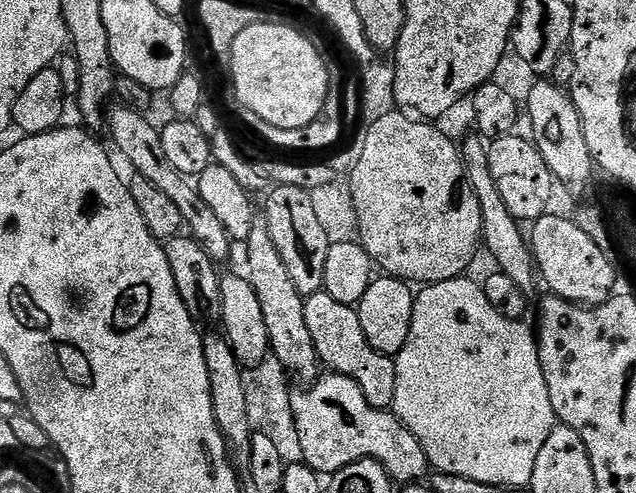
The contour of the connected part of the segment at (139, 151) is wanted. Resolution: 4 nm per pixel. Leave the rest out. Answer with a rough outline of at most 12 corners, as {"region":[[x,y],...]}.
{"region":[[121,104],[110,138],[131,171],[180,208],[189,237],[215,263],[232,249],[197,185],[172,168],[159,127]]}

